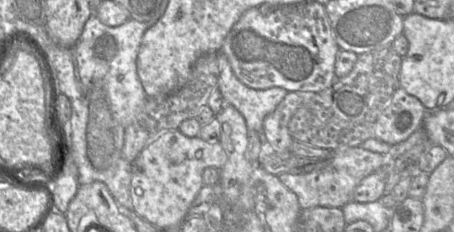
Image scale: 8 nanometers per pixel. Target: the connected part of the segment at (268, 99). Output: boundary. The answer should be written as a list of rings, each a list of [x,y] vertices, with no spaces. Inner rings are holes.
[[[221,51],[216,53],[219,66],[217,88],[225,104],[234,106],[244,117],[247,128],[259,134],[261,144],[266,143],[263,121],[276,109],[288,91],[281,87],[257,90],[244,85],[235,76],[225,54]]]

